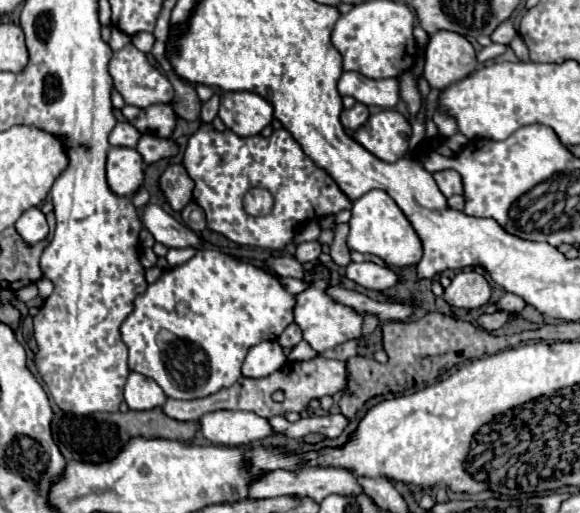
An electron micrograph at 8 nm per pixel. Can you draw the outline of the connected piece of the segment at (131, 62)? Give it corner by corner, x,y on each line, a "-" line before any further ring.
132,43
114,53
114,57
110,61
110,75
114,79
114,89
124,97
126,105
146,109
156,103
170,103
172,101
174,89
172,89
170,81
156,67
152,67
148,63
146,55
142,51
138,51

